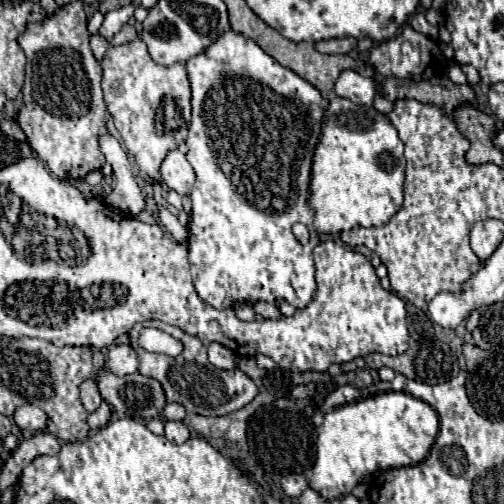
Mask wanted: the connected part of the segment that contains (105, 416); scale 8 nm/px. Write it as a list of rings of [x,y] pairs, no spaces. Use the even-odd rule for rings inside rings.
[[[102,402],[102,404],[98,406],[98,410],[96,410],[96,412],[92,412],[92,414],[88,416],[88,424],[90,424],[90,428],[92,428],[92,430],[102,428],[108,420],[110,420],[110,406],[108,406],[106,402]]]

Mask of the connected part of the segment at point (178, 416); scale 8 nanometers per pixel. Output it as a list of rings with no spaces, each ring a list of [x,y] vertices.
[[[166,404],[162,416],[166,420],[184,420],[184,408],[180,404]]]

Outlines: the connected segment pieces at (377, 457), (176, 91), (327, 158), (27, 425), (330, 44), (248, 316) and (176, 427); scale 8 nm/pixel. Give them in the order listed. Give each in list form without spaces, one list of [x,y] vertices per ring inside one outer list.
[[[404,392],[368,396],[326,412],[316,440],[316,462],[310,488],[326,500],[342,498],[366,476],[378,470],[422,462],[438,434],[438,414],[426,402]]]
[[[136,36],[134,40],[122,44],[122,46],[110,46],[104,54],[102,60],[98,60],[100,68],[102,68],[102,92],[104,92],[104,102],[106,108],[118,128],[118,132],[122,134],[122,140],[126,144],[126,148],[134,154],[136,164],[152,178],[160,180],[160,164],[164,160],[164,156],[176,148],[176,140],[174,140],[174,130],[176,128],[184,128],[190,124],[190,82],[188,82],[188,72],[186,66],[182,62],[176,62],[172,66],[160,66],[156,64],[148,52],[146,52],[146,44],[140,36]]]
[[[328,98],[324,110],[324,122],[320,130],[320,142],[312,156],[312,182],[308,206],[314,210],[314,226],[318,234],[342,232],[360,226],[382,226],[402,206],[402,182],[406,160],[402,156],[404,144],[398,138],[396,128],[370,106],[358,106],[346,98]]]
[[[18,406],[14,410],[14,422],[18,424],[20,430],[28,430],[28,432],[38,432],[38,430],[46,430],[46,414],[38,408],[38,406]]]
[[[340,38],[340,40],[322,40],[316,42],[316,50],[322,54],[348,54],[358,46],[356,38]]]
[[[238,302],[234,310],[240,320],[254,320],[256,318],[256,312],[252,310],[252,304],[248,304],[248,302]]]
[[[166,422],[164,428],[166,428],[164,436],[166,436],[170,442],[176,442],[176,444],[186,442],[188,436],[190,436],[190,430],[188,430],[188,426],[186,426],[184,422]]]

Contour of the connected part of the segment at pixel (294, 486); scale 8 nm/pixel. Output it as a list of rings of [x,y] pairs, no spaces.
[[[288,474],[282,478],[282,490],[290,498],[300,498],[300,494],[308,488],[308,480],[304,474]]]

